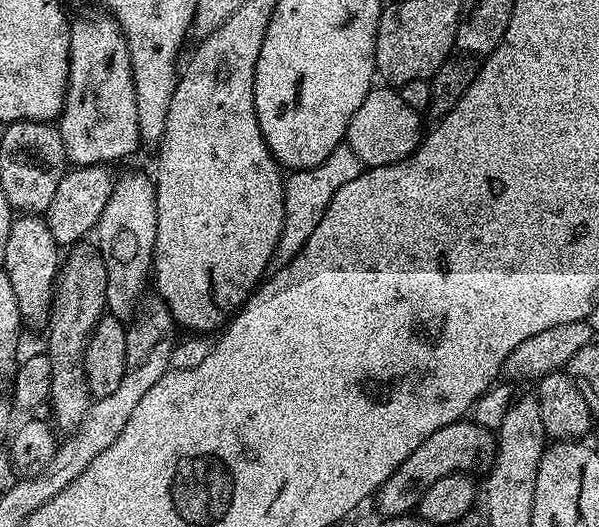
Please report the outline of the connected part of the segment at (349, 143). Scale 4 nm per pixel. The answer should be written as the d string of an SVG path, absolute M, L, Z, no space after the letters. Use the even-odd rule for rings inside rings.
M372 87L365 102L357 106L357 114L349 118L345 137L346 147L351 148L367 168L380 168L386 164L401 162L416 151L423 137L420 113L413 111L394 87L382 87Z

